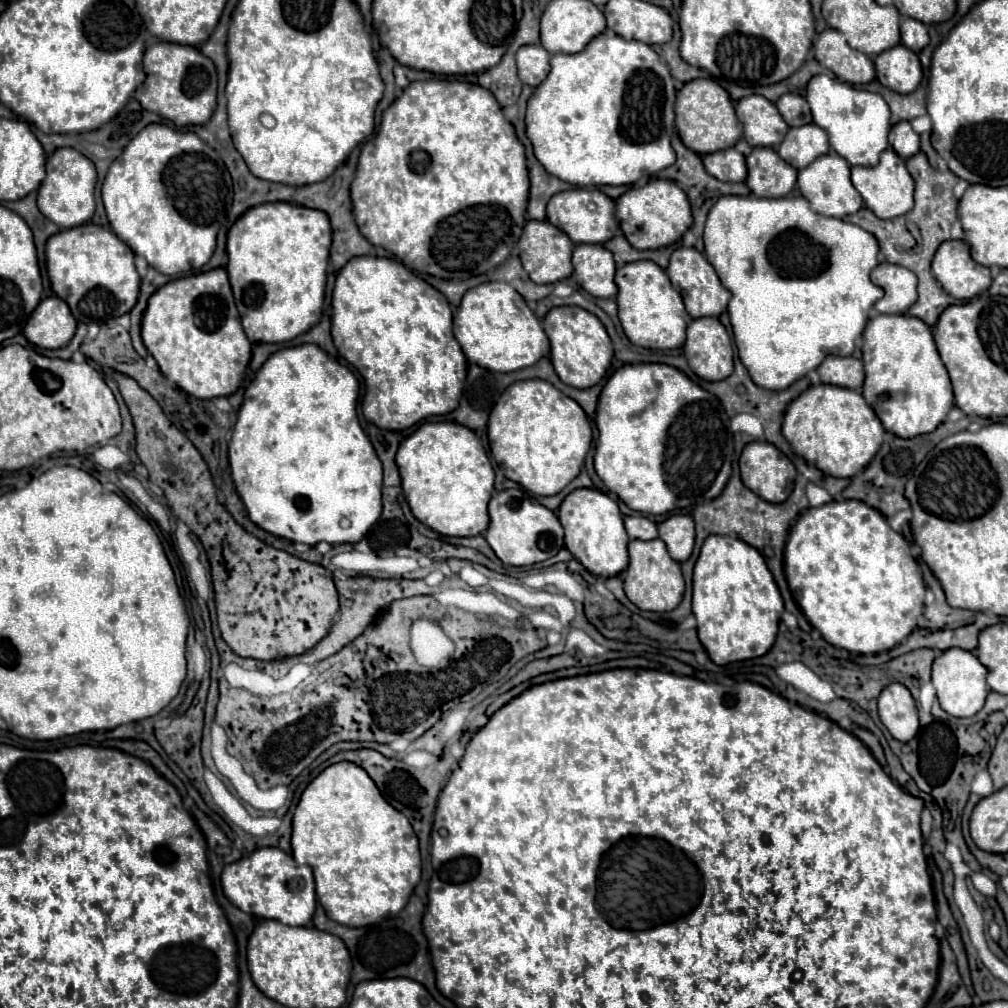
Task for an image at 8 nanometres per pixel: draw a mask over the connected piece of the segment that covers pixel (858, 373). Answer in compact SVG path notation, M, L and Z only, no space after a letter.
M827 355L825 361L817 367L817 373L823 383L847 389L859 389L865 379L863 363L855 357L841 357L841 355Z

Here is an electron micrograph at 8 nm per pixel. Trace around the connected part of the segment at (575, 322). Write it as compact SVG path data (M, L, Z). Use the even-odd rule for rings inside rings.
M553 307L543 319L543 329L551 341L551 363L565 385L587 389L601 381L611 363L613 345L603 323L593 313L581 307Z

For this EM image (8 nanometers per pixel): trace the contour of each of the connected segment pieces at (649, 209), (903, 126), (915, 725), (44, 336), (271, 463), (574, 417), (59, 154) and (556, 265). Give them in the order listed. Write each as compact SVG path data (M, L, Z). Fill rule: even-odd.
M651 178L645 185L631 187L617 199L617 219L625 239L635 249L667 247L683 237L691 227L691 207L687 195L669 179Z
M895 123L889 131L889 146L897 151L899 157L907 159L919 151L919 135L909 123Z
M891 683L879 697L881 723L897 741L911 741L919 731L919 717L909 689L901 683Z
M47 297L37 305L37 311L29 317L23 335L37 347L59 349L75 335L75 319L63 299Z
M297 345L297 347L285 347L275 351L257 371L255 379L249 383L249 387L245 389L243 395L243 403L237 415L237 423L233 427L233 439L229 443L229 465L231 465L231 477L235 481L235 489L239 493L239 497L243 499L249 517L253 523L257 523L261 529L277 535L277 537L285 537L289 541L297 541L297 543L307 543L307 545L317 545L319 541L327 541L327 543L357 543L363 539L363 535L369 531L369 527L379 519L381 515L381 481L383 481L383 471L381 471L381 461L377 459L377 453L373 451L373 445L369 443L367 435L363 433L359 419L357 419L357 395L359 395L359 381L355 379L355 375L343 367L341 363L337 363L335 359L331 359L323 349L319 349L317 345ZM305 497L309 501L309 505L297 507L297 499Z
M543 379L517 381L505 389L489 415L487 437L505 477L536 497L559 493L579 475L593 439L585 411Z
M59 147L47 157L47 175L37 191L37 207L47 219L51 219L55 225L63 229L89 223L95 213L95 183L95 165L79 151L71 147Z
M527 221L525 231L517 243L519 257L523 263L523 269L529 273L529 277L535 283L555 283L561 279L567 279L573 273L571 265L571 253L573 253L573 243L567 243L567 235L553 227L549 221Z

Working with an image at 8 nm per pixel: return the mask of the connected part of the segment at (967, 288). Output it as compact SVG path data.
M945 241L945 243L941 243L941 247L937 249L937 253L933 257L931 271L933 271L935 279L943 285L943 289L955 299L973 299L973 297L981 295L983 291L987 291L991 285L989 267L983 267L971 259L967 241Z

